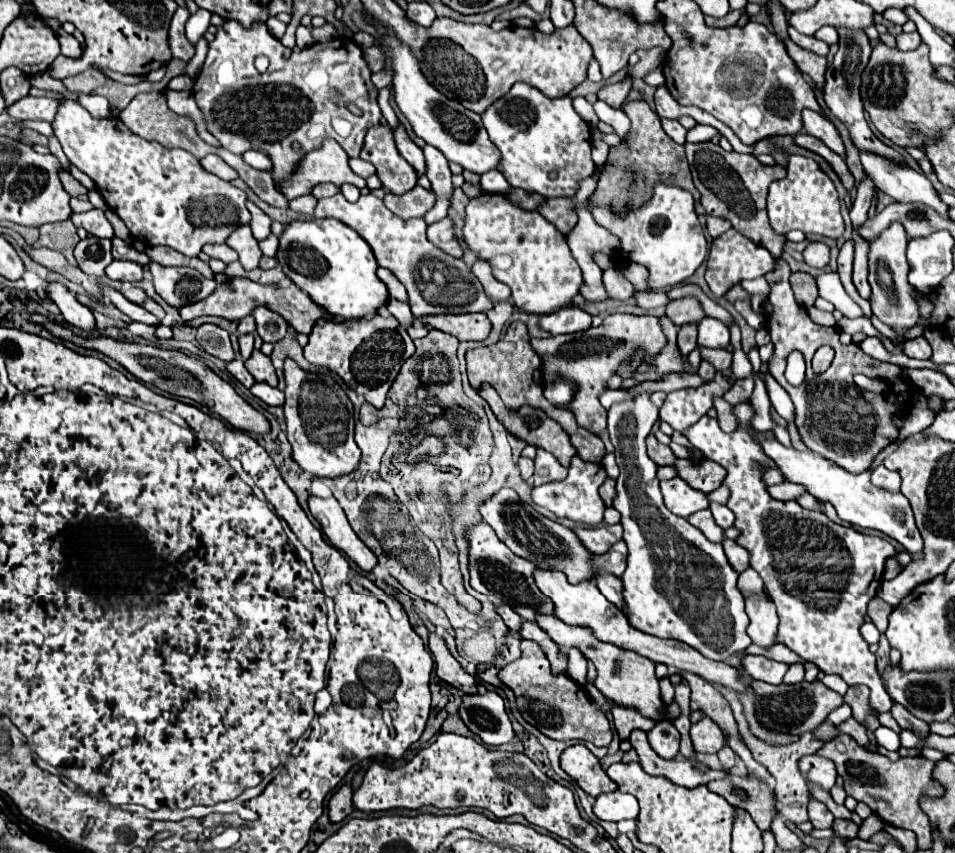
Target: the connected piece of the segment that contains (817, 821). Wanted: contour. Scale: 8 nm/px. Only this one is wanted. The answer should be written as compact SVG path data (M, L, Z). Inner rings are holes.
M812 799L808 805L808 819L814 825L814 829L828 829L828 827L832 827L834 815L828 811L828 807L824 803L818 803Z

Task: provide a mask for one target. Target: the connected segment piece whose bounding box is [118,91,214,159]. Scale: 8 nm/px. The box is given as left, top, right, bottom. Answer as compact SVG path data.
M150 91L150 93L138 93L130 105L126 109L122 109L122 113L118 115L126 127L130 131L134 131L136 135L140 135L142 139L148 139L148 141L158 141L162 143L164 147L180 147L180 149L186 149L190 151L194 157L202 159L206 157L208 153L214 153L214 147L210 147L208 143L204 143L196 131L196 125L194 121L190 121L190 117L178 117L174 111L168 109L166 105L166 97L164 93L160 91Z

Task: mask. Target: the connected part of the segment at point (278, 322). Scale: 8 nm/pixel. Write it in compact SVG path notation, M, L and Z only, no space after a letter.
M254 307L252 317L256 319L256 331L262 337L262 341L276 343L286 335L288 323L278 313L274 313L266 307Z

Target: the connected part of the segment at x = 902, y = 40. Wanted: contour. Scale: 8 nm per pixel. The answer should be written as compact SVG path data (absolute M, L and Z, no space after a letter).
M900 33L896 37L896 47L902 49L902 51L908 51L908 49L916 49L920 45L920 35L918 33Z

